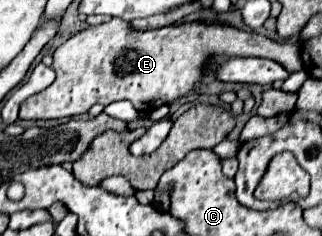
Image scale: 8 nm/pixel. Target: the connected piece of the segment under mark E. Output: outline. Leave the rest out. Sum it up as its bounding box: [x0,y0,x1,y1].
[20,19,304,119]

